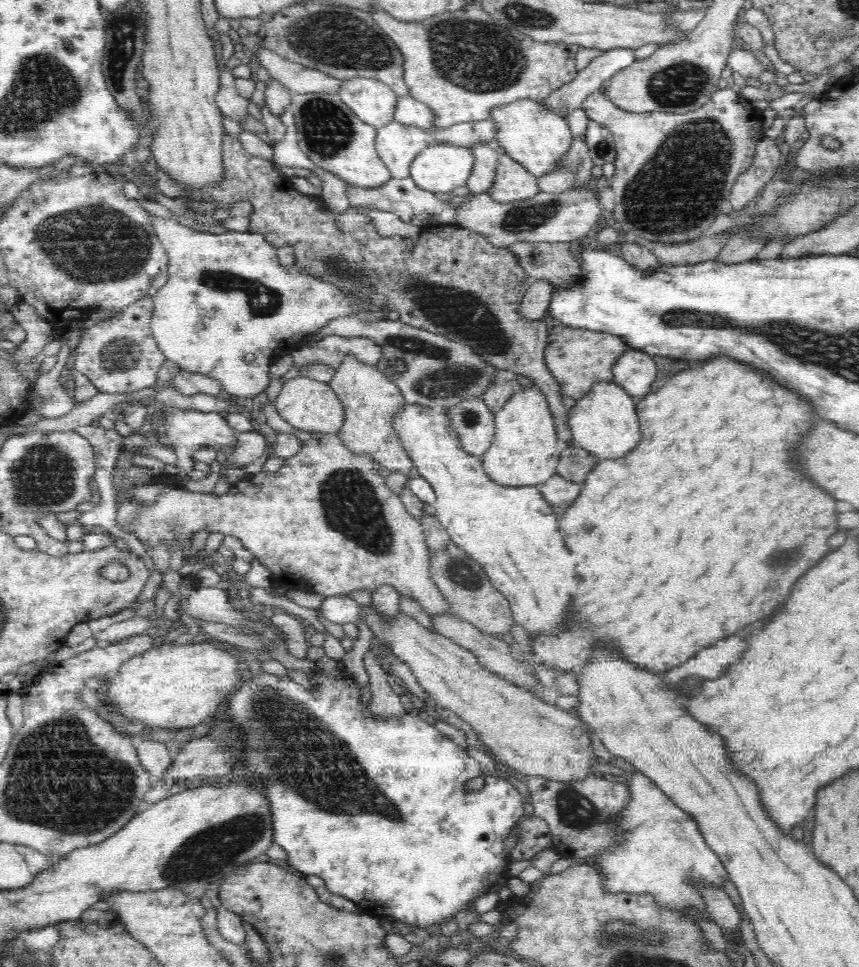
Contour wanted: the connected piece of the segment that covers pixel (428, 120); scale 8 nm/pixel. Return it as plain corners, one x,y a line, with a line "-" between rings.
410,96
398,97
395,109
394,121
396,122
423,130
434,130
436,128
437,118
434,117
432,109

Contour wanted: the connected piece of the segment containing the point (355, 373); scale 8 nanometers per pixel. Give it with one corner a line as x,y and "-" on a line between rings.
353,353
342,360
329,385
344,407
344,420
337,436
344,441
345,447
358,455
369,453
379,466
391,472
401,472
410,477
415,474
413,460
393,429
394,415
407,404
401,389
384,376
376,364
364,364

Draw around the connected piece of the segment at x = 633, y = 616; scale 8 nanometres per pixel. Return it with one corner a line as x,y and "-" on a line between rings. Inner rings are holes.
726,356
717,358
718,360
712,358
704,363
694,364
696,368
688,368
668,377
666,384
656,392
637,400
637,417
642,433
640,444
626,458
599,461
586,476
578,498
570,504
570,510
566,510
562,518
558,518
558,529
566,540
566,546
570,548
572,556
578,558
578,568
574,568
574,585
578,585
572,606
574,626
570,634
562,634
558,640
550,642
538,636
530,636
530,644
534,644
534,654
542,664
558,666
576,679
590,656
592,646
610,642
630,662
646,670
670,670
690,660
696,652
714,644
718,638
736,634
746,624
770,616
790,594
798,578
806,574
806,570
814,568
826,552
830,552
828,540
838,532
836,500
830,494
822,492
822,488
814,488
814,484
810,484
810,480
806,480
806,476
802,476
802,472
798,472
798,468
794,468
794,462
790,460
790,448
798,444
798,436
802,436
806,428
812,428
814,420
818,419
814,418
814,408
810,408
810,403
806,404
806,400
798,400
794,392
786,392
782,384
774,384
774,380
766,376
766,372
752,372
750,364
738,364
736,360
726,360
-
582,526
590,526
590,532
584,534

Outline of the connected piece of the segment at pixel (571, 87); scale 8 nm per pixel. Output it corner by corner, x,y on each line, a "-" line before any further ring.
616,48
594,58
584,70
577,72
569,84
558,88
550,97
540,102
547,110
572,111
581,108
582,101
592,93
604,88
614,74
630,67
637,59
632,48

